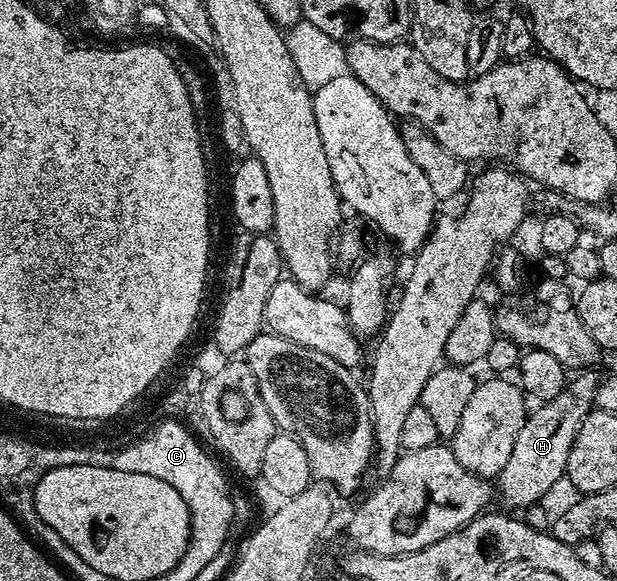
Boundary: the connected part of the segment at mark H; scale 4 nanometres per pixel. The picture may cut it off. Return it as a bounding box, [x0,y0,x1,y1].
[495,369,599,509]

